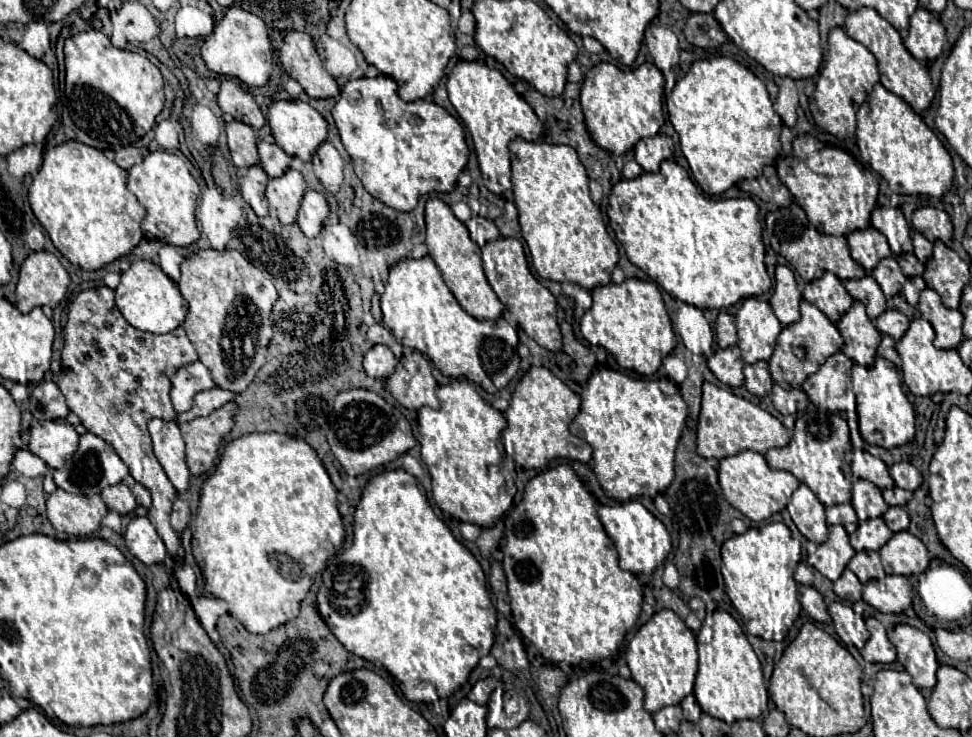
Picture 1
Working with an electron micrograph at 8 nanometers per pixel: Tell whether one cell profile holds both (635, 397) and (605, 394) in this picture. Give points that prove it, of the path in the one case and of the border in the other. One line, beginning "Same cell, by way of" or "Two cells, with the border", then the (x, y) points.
Same cell, by way of (613, 402), (607, 392)

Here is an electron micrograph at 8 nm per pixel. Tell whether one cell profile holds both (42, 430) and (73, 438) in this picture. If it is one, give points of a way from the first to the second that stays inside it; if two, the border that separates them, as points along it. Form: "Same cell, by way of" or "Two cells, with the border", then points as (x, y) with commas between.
Same cell, by way of (50, 438)

